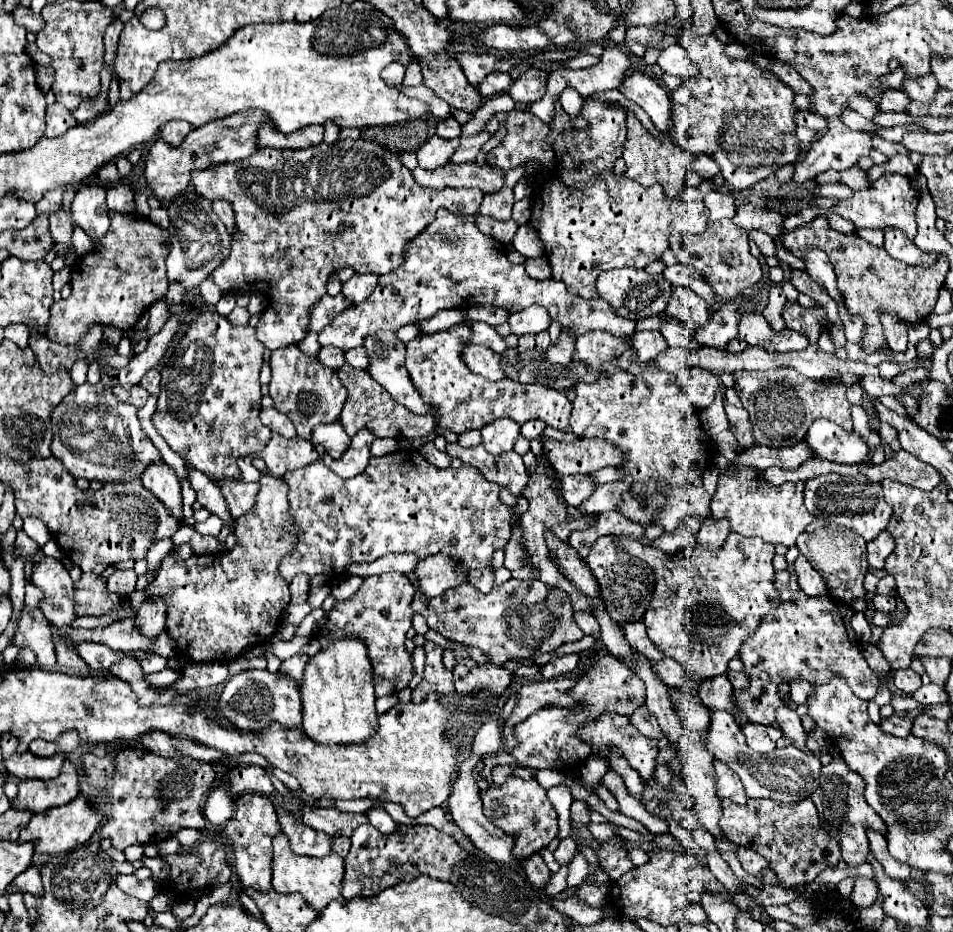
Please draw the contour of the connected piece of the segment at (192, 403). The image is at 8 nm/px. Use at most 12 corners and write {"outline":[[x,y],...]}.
{"outline":[[207,311],[161,365],[153,425],[211,481],[267,445],[265,347]]}

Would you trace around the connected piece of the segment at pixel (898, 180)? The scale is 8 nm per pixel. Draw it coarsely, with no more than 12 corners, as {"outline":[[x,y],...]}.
{"outline":[[887,175],[835,213],[857,229],[897,227],[917,235],[919,193]]}

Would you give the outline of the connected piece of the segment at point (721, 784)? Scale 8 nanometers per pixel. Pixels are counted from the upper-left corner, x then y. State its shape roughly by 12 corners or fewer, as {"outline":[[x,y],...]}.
{"outline":[[715,761],[717,795],[745,805],[747,795],[737,773]]}

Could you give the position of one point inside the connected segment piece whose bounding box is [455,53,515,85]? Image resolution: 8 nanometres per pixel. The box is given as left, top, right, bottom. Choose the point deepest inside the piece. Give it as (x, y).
(476, 66)

